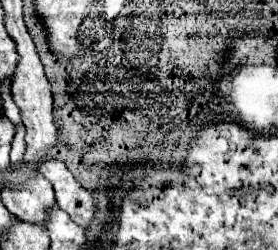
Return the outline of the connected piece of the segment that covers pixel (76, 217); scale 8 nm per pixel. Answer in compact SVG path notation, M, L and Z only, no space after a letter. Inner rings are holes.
M44 160L38 164L38 168L42 176L46 176L46 180L50 180L50 184L54 186L58 208L62 208L76 224L90 228L98 212L92 192L80 186L66 164L60 160Z

